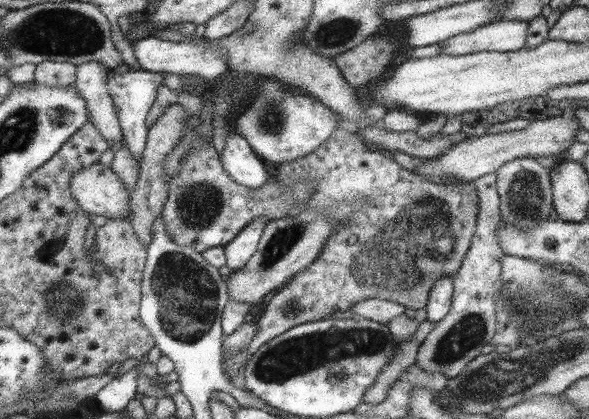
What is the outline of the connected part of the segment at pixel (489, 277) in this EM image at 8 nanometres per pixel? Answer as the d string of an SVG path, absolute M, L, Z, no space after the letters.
M496 173L478 177L472 184L479 197L477 233L462 268L456 273L452 308L423 341L415 362L423 371L444 373L450 378L459 375L473 358L483 353L483 347L491 344L497 328L498 309L495 303L501 276L501 259L505 254L496 243L501 225L501 201L496 186Z

